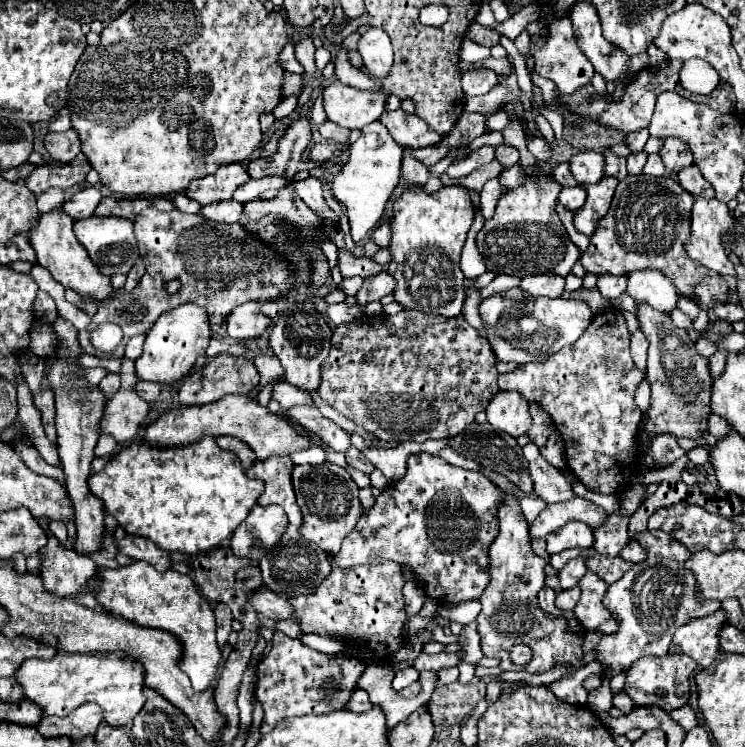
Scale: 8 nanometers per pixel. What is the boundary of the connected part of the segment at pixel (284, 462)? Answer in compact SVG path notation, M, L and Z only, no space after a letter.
M270 458L270 462L256 462L246 474L250 478L260 478L264 482L264 492L258 498L260 506L278 504L288 516L288 528L282 534L282 542L300 540L302 514L296 504L292 488L292 460L290 458Z

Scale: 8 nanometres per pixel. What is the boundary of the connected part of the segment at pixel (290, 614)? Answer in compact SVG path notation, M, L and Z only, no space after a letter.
M260 588L250 598L254 602L254 608L262 616L266 616L266 618L270 618L274 622L278 622L278 620L294 620L294 608L290 606L290 602L286 598L282 598L282 596L278 596L278 594L274 594L272 590Z

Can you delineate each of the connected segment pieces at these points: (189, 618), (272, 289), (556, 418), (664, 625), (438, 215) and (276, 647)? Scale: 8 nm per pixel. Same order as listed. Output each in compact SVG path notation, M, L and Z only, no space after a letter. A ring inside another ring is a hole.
M132 562L130 566L118 570L100 570L100 582L90 582L90 586L100 586L98 604L110 614L120 616L136 626L158 628L170 632L182 644L182 656L178 666L188 674L192 688L202 692L208 690L216 678L218 664L222 662L222 652L216 644L216 624L210 602L198 594L194 580L176 570L162 574L146 562Z
M106 196L100 200L96 212L96 216L124 216L130 218L134 222L134 234L138 240L138 248L140 248L140 256L146 262L146 272L142 276L142 280L138 282L138 286L132 290L132 294L120 294L120 298L116 302L102 302L102 306L98 308L96 316L92 318L92 328L96 328L102 322L114 322L118 326L122 326L124 330L124 340L130 340L136 334L144 334L152 328L152 324L158 320L160 314L164 314L166 310L186 304L186 302L194 302L198 306L208 308L208 316L210 316L210 328L212 332L218 332L222 328L222 320L238 306L244 302L258 302L264 304L268 300L276 300L280 294L284 294L296 280L296 276L290 272L290 264L276 252L272 252L270 248L266 248L260 240L256 240L254 236L250 236L240 224L236 226L222 226L218 222L210 222L206 218L202 218L200 214L184 214L178 212L174 208L174 204L166 198L116 198L116 196ZM178 278L182 288L178 294L168 294L166 292L166 284L170 280ZM136 308L144 308L146 314L142 318L142 322L132 322L128 326L126 316L136 310Z
M606 310L596 314L592 324L584 330L574 346L564 346L558 354L550 356L546 362L534 362L518 366L514 372L500 374L500 390L518 390L526 396L530 404L536 404L546 414L550 414L556 430L562 434L566 446L566 460L574 476L592 492L616 494L618 486L630 484L638 470L638 426L642 412L634 402L634 390L642 382L644 372L636 368L630 358L630 332L626 320L618 310Z
M646 530L634 534L634 540L648 548L648 558L634 564L618 582L610 584L602 598L602 604L610 612L616 612L620 620L620 632L614 638L600 640L594 648L594 658L600 662L602 674L610 678L626 672L642 656L664 656L678 626L720 608L720 604L706 602L698 596L694 576L684 570L684 562L690 558L690 552L680 542L672 540L670 534L662 530Z
M446 186L434 194L408 190L394 202L390 242L392 260L388 264L388 272L396 278L394 300L398 304L402 304L406 310L422 310L426 314L460 314L464 304L460 252L472 222L472 200L462 186Z
M274 632L272 650L256 666L256 698L264 708L262 728L272 730L282 718L304 714L330 714L342 710L352 692L358 688L358 678L364 674L366 664L354 658L336 658L320 654L300 640L292 640L282 632Z

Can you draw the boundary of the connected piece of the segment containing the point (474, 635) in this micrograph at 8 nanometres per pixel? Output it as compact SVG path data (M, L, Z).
M476 622L468 624L462 628L460 636L458 636L458 646L460 646L460 660L468 662L472 666L478 666L478 662L484 658L482 648L480 648L480 638L478 638L478 630L476 630Z

